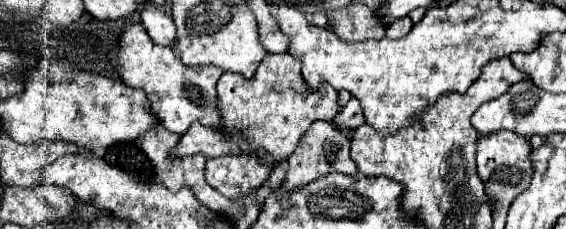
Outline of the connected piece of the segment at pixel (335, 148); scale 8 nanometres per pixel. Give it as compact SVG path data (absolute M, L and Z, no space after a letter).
M327 121L313 123L309 127L309 131L303 135L303 139L299 141L297 149L289 157L289 173L285 177L285 187L303 189L307 183L315 181L315 179L319 179L319 177L323 177L327 173L355 175L357 165L349 157L349 145L351 145L351 141L347 139L347 135L343 135L343 131L335 129L331 123L327 123Z

